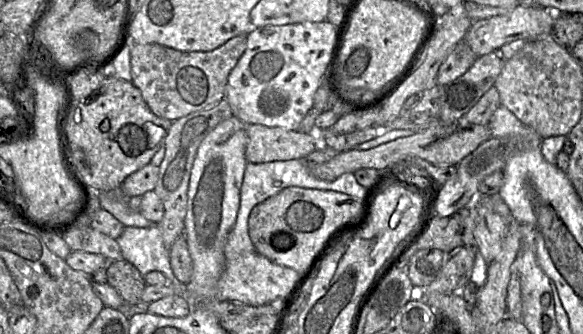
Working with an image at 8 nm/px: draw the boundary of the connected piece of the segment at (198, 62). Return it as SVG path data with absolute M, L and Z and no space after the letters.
M247 34L235 36L212 51L179 51L155 43L132 44L132 83L141 91L143 99L156 116L173 122L193 112L212 108L226 99L229 74L243 55L246 44Z

